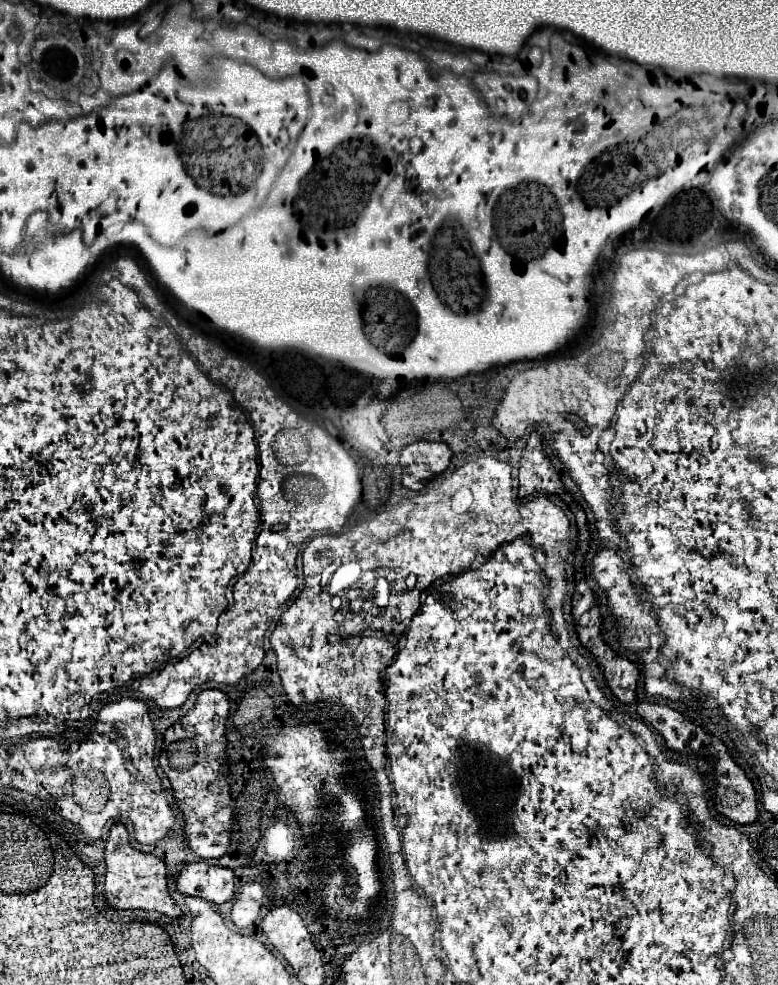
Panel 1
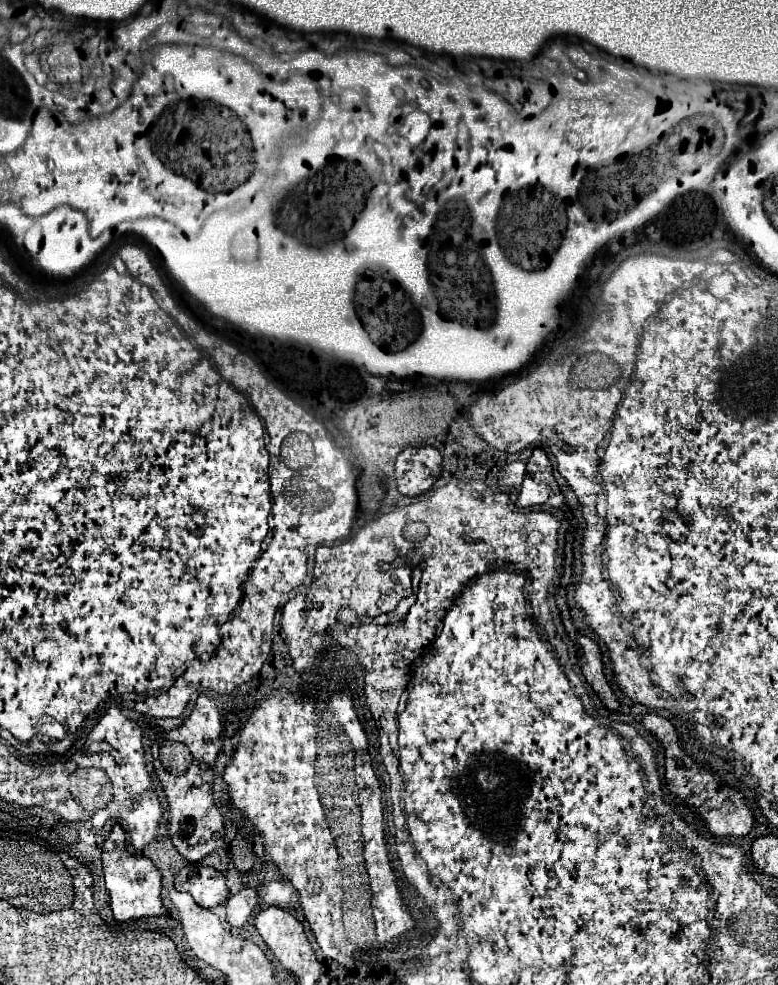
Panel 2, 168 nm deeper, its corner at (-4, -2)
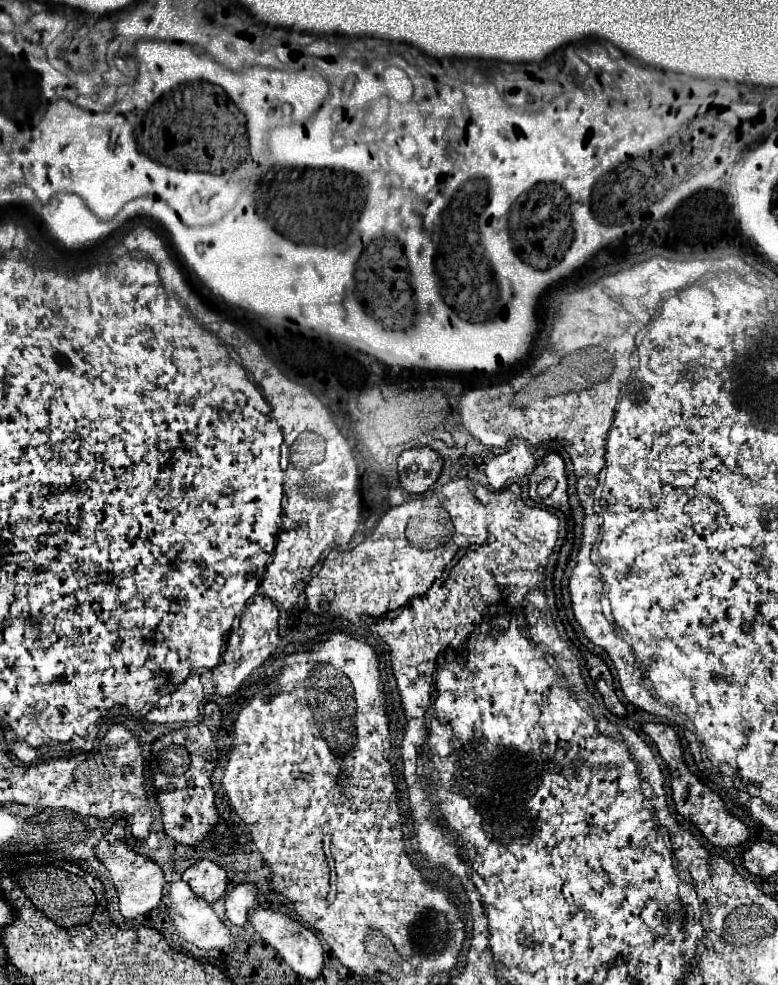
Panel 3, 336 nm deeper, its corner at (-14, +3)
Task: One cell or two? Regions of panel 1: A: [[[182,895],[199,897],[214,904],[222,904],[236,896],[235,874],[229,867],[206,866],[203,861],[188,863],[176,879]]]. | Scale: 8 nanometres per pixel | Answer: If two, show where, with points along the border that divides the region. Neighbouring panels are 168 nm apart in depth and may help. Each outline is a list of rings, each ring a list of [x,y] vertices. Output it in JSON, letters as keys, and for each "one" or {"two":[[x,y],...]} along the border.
{"A":"one"}

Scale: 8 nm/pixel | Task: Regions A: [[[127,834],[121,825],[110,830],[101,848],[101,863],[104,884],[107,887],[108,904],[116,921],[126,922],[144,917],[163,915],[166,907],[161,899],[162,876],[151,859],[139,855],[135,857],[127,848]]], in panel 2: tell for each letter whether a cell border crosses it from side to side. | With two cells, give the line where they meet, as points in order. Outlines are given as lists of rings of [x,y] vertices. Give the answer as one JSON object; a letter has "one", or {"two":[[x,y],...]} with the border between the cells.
{"A":"one"}

